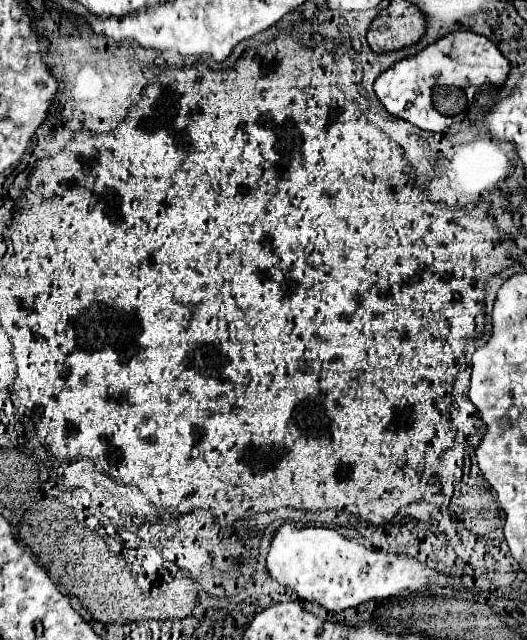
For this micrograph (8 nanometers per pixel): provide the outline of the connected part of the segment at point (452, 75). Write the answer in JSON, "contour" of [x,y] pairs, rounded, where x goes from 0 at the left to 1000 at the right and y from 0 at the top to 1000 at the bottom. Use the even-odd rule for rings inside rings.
{"contour":[[[871,48],[856,52],[856,58],[833,61],[825,70],[814,70],[787,89],[750,98],[712,127],[712,145],[723,155],[723,161],[734,167],[734,173],[746,177],[750,183],[776,189],[795,202],[837,208],[856,192],[875,189],[890,177],[898,158],[905,155],[917,136],[954,136],[962,120],[966,120],[966,95],[951,86],[951,80],[939,73],[935,64],[894,48]]]}

